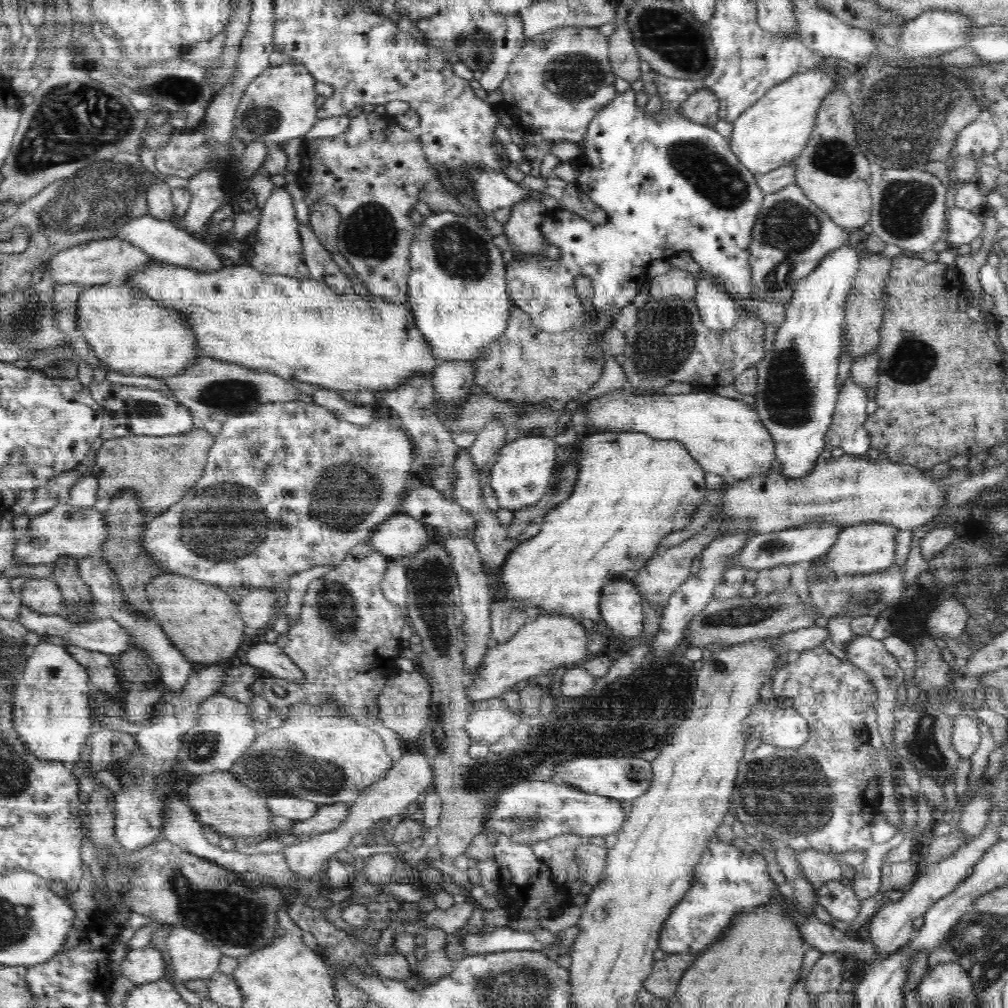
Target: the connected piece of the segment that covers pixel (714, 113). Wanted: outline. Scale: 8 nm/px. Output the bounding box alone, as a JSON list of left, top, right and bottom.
[679,89,720,127]

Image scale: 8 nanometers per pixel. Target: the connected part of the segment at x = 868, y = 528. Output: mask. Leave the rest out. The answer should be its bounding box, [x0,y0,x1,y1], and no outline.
[821,523,897,578]

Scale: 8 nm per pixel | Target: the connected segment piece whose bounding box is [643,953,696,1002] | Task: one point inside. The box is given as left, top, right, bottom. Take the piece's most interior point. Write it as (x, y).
(667, 970)

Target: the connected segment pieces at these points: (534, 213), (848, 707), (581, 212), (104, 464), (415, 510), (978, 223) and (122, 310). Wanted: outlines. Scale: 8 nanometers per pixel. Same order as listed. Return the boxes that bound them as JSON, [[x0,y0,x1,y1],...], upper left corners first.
[[504,199,558,260],[731,646,905,902],[560,183,607,224],[88,428,216,519],[399,485,475,535],[945,207,984,247],[77,283,200,378]]

